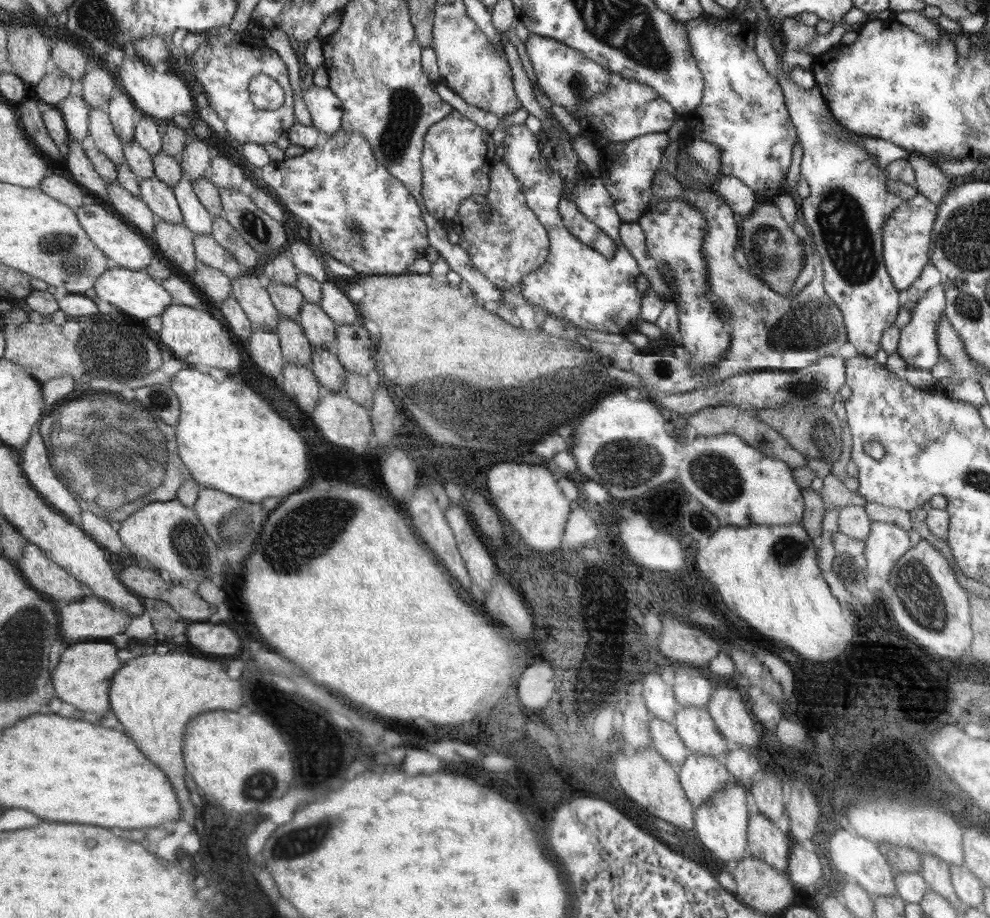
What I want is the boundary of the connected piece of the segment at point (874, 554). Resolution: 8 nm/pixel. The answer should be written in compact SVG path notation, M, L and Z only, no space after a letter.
M872 521L871 529L864 541L866 550L865 575L888 579L890 571L910 551L912 544L908 531L898 527L896 523Z

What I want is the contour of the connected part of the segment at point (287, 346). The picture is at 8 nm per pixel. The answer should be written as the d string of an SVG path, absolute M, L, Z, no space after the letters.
M282 317L279 321L276 334L282 348L285 364L309 366L313 355L312 345L304 336L303 328L291 318Z

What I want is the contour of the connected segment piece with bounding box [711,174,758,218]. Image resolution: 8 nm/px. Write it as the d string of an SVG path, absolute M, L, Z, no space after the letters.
M721 174L711 186L712 190L725 198L738 218L746 216L756 206L758 194L735 176Z

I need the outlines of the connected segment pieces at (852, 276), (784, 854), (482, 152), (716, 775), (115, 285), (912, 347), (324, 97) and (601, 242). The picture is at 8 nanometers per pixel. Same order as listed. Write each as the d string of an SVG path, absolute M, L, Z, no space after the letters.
M783 50L783 52L776 52L778 56L778 64L776 65L778 68L778 82L782 84L782 90L785 90L786 103L789 106L790 115L793 117L794 126L798 128L798 135L800 136L798 138L798 143L803 150L801 176L807 180L810 187L810 194L806 198L798 201L800 219L808 229L810 234L809 239L812 242L815 252L821 256L822 275L824 278L826 294L828 294L829 297L837 303L837 306L841 307L842 314L844 314L845 326L848 329L848 344L852 345L852 347L856 349L856 353L858 355L871 356L876 354L881 349L881 338L884 336L885 330L888 329L889 326L894 325L894 320L896 320L896 316L898 316L898 308L900 308L900 304L898 304L898 289L894 288L894 284L892 284L893 279L891 276L888 276L889 271L885 266L882 236L885 222L888 221L889 218L892 218L897 208L902 206L902 202L906 201L901 200L901 198L888 191L888 187L886 186L886 179L888 177L886 169L878 166L877 158L874 158L873 155L866 152L866 148L862 147L862 139L858 139L858 135L852 134L852 137L848 137L848 139L844 139L844 141L836 137L836 134L838 134L840 130L846 129L844 129L844 126L841 126L832 117L832 114L830 114L829 106L826 103L824 96L821 94L820 89L817 87L812 89L798 87L798 84L794 83L794 80L790 79L790 72L783 71L782 64L780 64L780 62L784 52L785 50Z
M761 812L750 814L748 844L752 858L763 860L778 872L786 872L793 839Z
M455 109L448 117L430 126L424 135L421 156L423 172L421 195L424 198L426 212L434 218L450 222L459 213L462 203L468 201L470 196L473 194L487 196L496 148L488 131Z
M689 753L679 773L685 794L695 808L731 784L729 770L716 756L707 754Z
M112 266L97 278L93 286L97 299L104 300L110 305L114 304L116 310L132 314L136 318L150 318L150 316L160 316L172 304L173 295L165 289L161 282L154 282L146 271L128 270Z
M943 286L928 289L925 297L917 302L912 319L899 334L898 354L908 366L930 370L941 358L938 351L936 327L946 306Z
M302 84L300 88L302 88L302 100L311 115L311 125L324 137L336 135L340 131L344 112L340 99L331 92L329 87L320 88L313 84L311 88L307 88Z
M562 198L559 207L561 217L564 219L568 230L573 232L583 243L599 250L603 255L610 258L616 250L615 240L608 236L599 226L586 218L578 206L574 204L574 200L570 198Z

